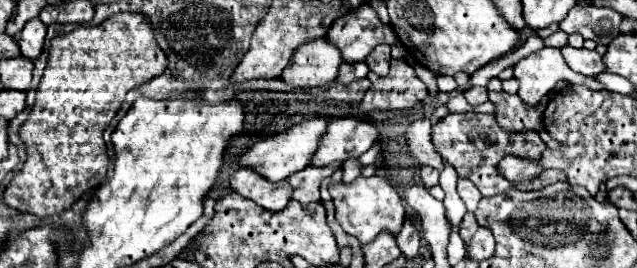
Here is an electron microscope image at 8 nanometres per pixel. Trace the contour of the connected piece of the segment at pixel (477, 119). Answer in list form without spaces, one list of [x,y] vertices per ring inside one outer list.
[[[464,112],[464,114],[448,114],[444,120],[440,120],[432,128],[432,142],[434,148],[440,152],[442,158],[446,158],[458,172],[458,178],[468,178],[476,184],[476,188],[482,192],[482,196],[494,196],[508,192],[510,188],[516,190],[540,190],[554,182],[564,182],[566,174],[562,170],[544,170],[538,180],[532,180],[530,184],[510,184],[502,174],[498,174],[498,160],[506,154],[514,156],[526,156],[528,160],[540,160],[542,150],[546,144],[538,136],[538,132],[522,132],[522,134],[510,134],[504,132],[492,114],[476,114],[476,112]]]

